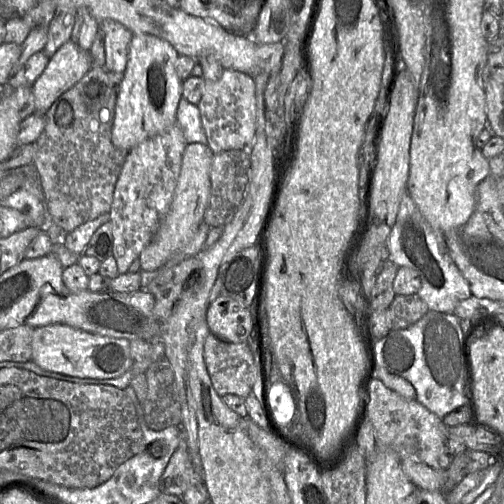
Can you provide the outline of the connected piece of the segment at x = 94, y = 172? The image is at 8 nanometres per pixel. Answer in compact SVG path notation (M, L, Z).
M93 64L86 75L64 92L45 114L44 130L35 142L33 164L44 193L47 213L65 233L110 211L115 184L128 153L116 148L112 142L117 95L118 89L108 78L107 70Z

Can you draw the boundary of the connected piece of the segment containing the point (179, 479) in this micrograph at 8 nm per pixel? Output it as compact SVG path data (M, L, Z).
M182 443L170 458L161 478L160 491L181 497L191 484L203 482L194 467L186 443Z

